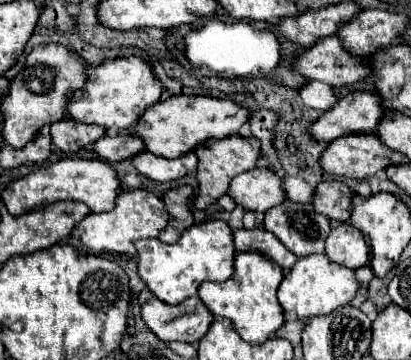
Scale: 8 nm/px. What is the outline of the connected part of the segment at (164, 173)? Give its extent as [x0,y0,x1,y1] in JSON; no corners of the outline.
[132,150,198,182]

